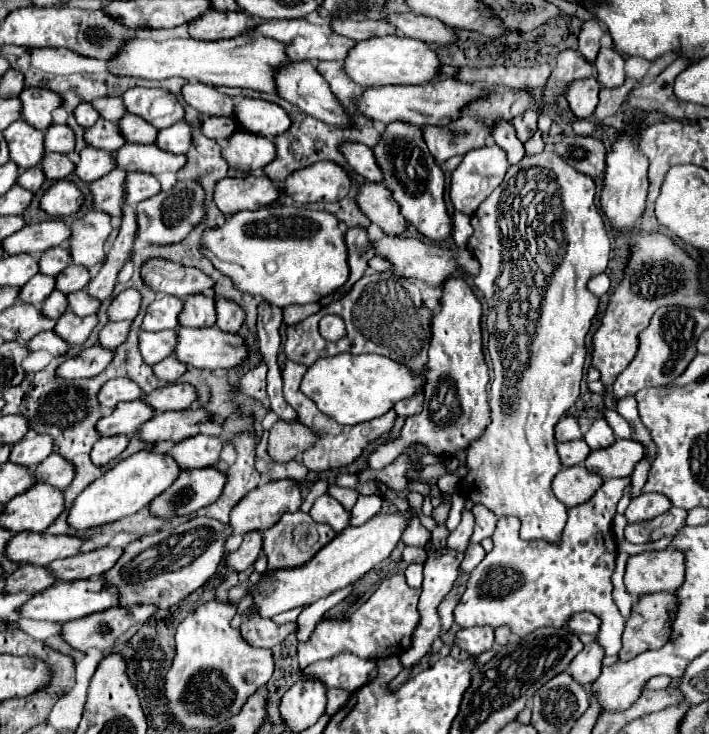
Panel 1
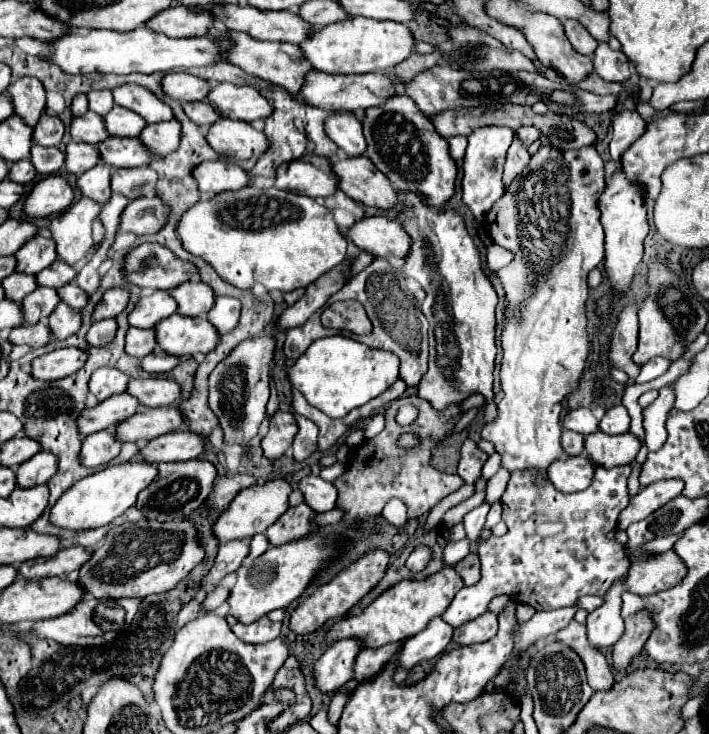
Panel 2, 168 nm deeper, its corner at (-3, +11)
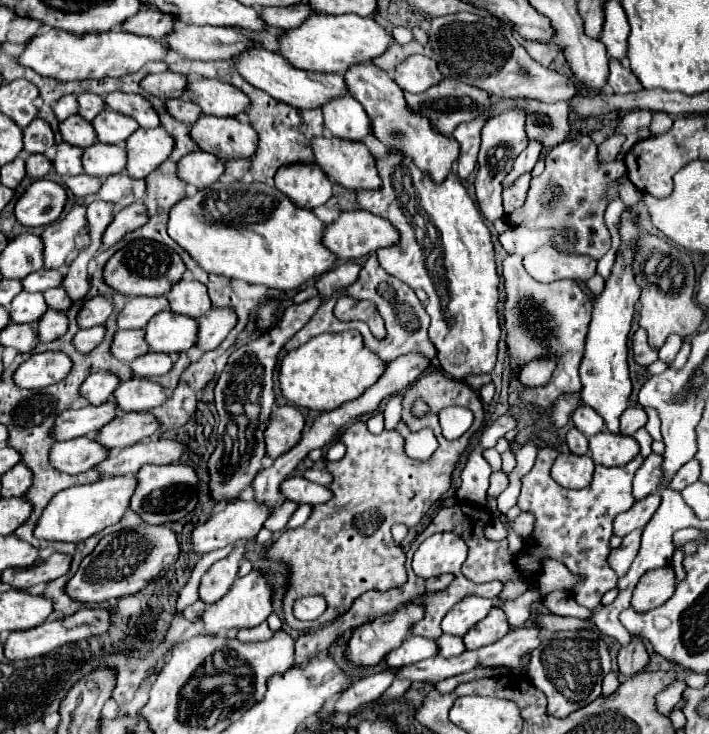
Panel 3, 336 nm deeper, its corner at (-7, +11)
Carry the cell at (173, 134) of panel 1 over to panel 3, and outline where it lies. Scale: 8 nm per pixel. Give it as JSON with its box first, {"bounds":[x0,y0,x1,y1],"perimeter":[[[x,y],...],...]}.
{"bounds":[126,126,174,178],"perimeter":[[[158,126],[154,130],[138,128],[126,142],[128,164],[126,172],[132,178],[146,178],[158,164],[162,164],[174,150],[174,140],[170,134]]]}

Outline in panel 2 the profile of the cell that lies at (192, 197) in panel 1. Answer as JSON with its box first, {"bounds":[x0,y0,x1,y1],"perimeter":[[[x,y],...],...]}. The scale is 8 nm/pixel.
{"bounds":[118,196,166,234],"perimeter":[[[158,196],[132,200],[120,216],[118,232],[132,234],[156,234],[166,224],[166,206]]]}

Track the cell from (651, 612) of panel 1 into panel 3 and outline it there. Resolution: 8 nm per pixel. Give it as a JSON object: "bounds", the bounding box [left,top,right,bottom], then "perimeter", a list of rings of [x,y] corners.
{"bounds":[618,636,648,678],"perimeter":[[[632,636],[628,646],[622,646],[618,656],[618,670],[622,676],[630,678],[634,674],[638,674],[640,670],[644,670],[644,666],[648,664],[648,652],[644,648],[644,642],[640,636]]]}

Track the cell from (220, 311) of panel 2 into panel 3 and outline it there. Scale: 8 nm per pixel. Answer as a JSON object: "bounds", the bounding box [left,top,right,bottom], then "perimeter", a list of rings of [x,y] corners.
{"bounds":[198,308,236,350],"perimeter":[[[210,308],[202,318],[198,318],[198,348],[214,350],[228,336],[236,324],[234,308]]]}

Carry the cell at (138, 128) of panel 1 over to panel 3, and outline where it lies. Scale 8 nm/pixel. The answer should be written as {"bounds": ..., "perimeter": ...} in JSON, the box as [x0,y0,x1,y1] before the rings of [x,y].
{"bounds":[92,108,138,144],"perimeter":[[[110,108],[100,112],[94,120],[92,126],[98,134],[100,142],[108,144],[124,144],[134,130],[138,130],[138,122],[130,120],[130,116],[122,116]]]}

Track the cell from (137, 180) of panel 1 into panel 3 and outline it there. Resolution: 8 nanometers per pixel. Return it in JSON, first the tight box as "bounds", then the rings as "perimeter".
{"bounds":[78,174,146,210],"perimeter":[[[114,174],[102,182],[102,188],[98,190],[98,194],[88,196],[78,202],[90,204],[92,200],[108,200],[116,204],[116,210],[120,210],[134,202],[140,202],[144,194],[146,194],[146,180],[130,178],[128,174]]]}

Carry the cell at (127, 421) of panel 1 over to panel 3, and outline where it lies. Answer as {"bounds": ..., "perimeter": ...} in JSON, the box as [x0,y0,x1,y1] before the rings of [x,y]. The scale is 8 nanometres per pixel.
{"bounds":[54,400,116,440],"perimeter":[[[108,400],[106,404],[100,406],[84,406],[78,410],[68,410],[56,418],[54,438],[72,440],[78,436],[96,434],[102,426],[106,426],[114,418],[116,418],[114,400]]]}

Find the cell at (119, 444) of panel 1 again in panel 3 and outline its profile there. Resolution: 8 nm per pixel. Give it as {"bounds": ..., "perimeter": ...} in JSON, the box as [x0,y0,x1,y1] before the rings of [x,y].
{"bounds":[50,436,110,474],"perimeter":[[[86,436],[86,438],[68,440],[68,442],[56,442],[50,452],[50,462],[60,472],[80,474],[94,468],[108,456],[110,456],[108,448],[102,448],[102,444]]]}

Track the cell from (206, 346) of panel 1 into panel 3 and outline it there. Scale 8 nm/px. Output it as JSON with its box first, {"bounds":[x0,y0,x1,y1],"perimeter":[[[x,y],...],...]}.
{"bounds":[146,310,198,352],"perimeter":[[[170,310],[158,312],[146,326],[146,342],[154,352],[186,352],[196,346],[198,322]]]}

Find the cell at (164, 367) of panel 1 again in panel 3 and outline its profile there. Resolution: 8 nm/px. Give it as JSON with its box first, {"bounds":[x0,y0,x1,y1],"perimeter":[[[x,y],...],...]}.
{"bounds":[130,352,172,378],"perimeter":[[[146,352],[144,356],[136,358],[130,368],[134,370],[136,376],[142,376],[142,378],[152,378],[152,376],[164,376],[170,372],[172,368],[172,360],[168,354],[162,354],[162,352]]]}

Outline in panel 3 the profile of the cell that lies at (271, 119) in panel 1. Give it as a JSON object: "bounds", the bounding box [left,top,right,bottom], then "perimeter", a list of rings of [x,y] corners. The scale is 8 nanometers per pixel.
{"bounds":[186,80,246,116],"perimeter":[[[220,80],[190,82],[186,98],[196,102],[204,114],[212,116],[238,116],[246,110],[246,96],[232,84]]]}

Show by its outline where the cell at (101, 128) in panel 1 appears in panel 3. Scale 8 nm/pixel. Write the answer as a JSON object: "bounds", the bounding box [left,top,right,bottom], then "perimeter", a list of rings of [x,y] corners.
{"bounds":[60,114,98,148],"perimeter":[[[78,114],[70,116],[68,120],[64,120],[60,124],[60,134],[62,134],[64,142],[68,142],[72,146],[78,146],[78,148],[88,148],[98,140],[92,122],[82,120]]]}

